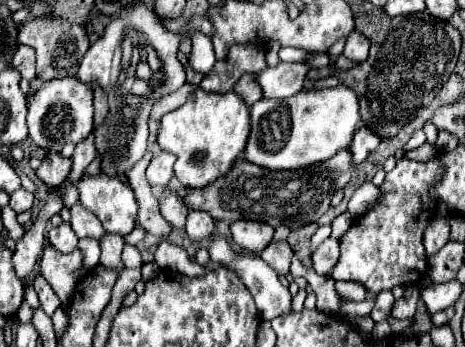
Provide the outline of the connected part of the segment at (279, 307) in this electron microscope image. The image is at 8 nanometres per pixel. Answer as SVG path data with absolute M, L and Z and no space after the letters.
M214 238L214 240L210 242L210 258L212 258L212 262L224 264L226 268L230 268L232 272L236 272L236 274L244 280L246 288L252 292L252 296L254 296L254 300L256 300L256 308L258 308L258 314L260 314L262 320L274 320L276 316L288 312L292 296L290 296L288 288L284 288L284 286L280 284L278 272L276 272L268 262L264 262L260 256L256 256L256 254L254 254L254 256L252 256L252 254L236 256L224 238Z

